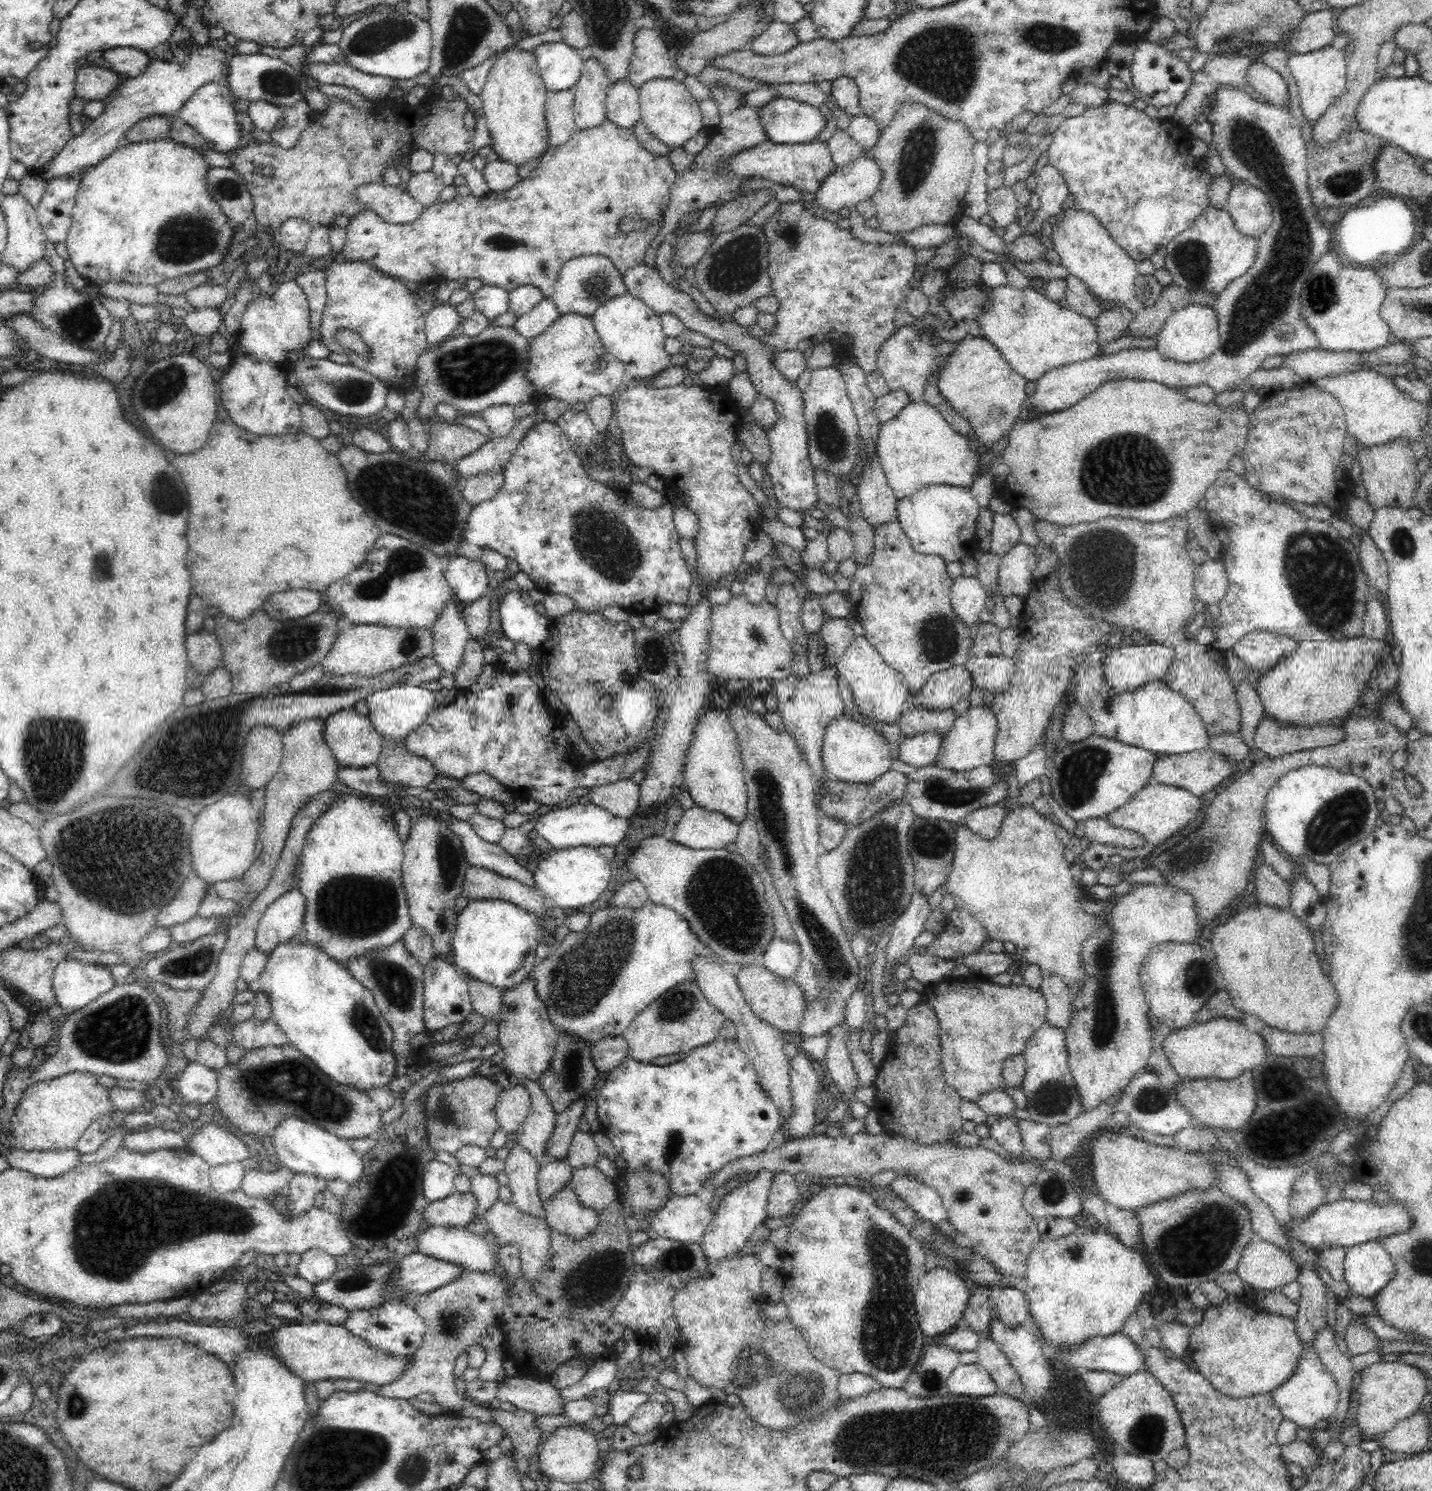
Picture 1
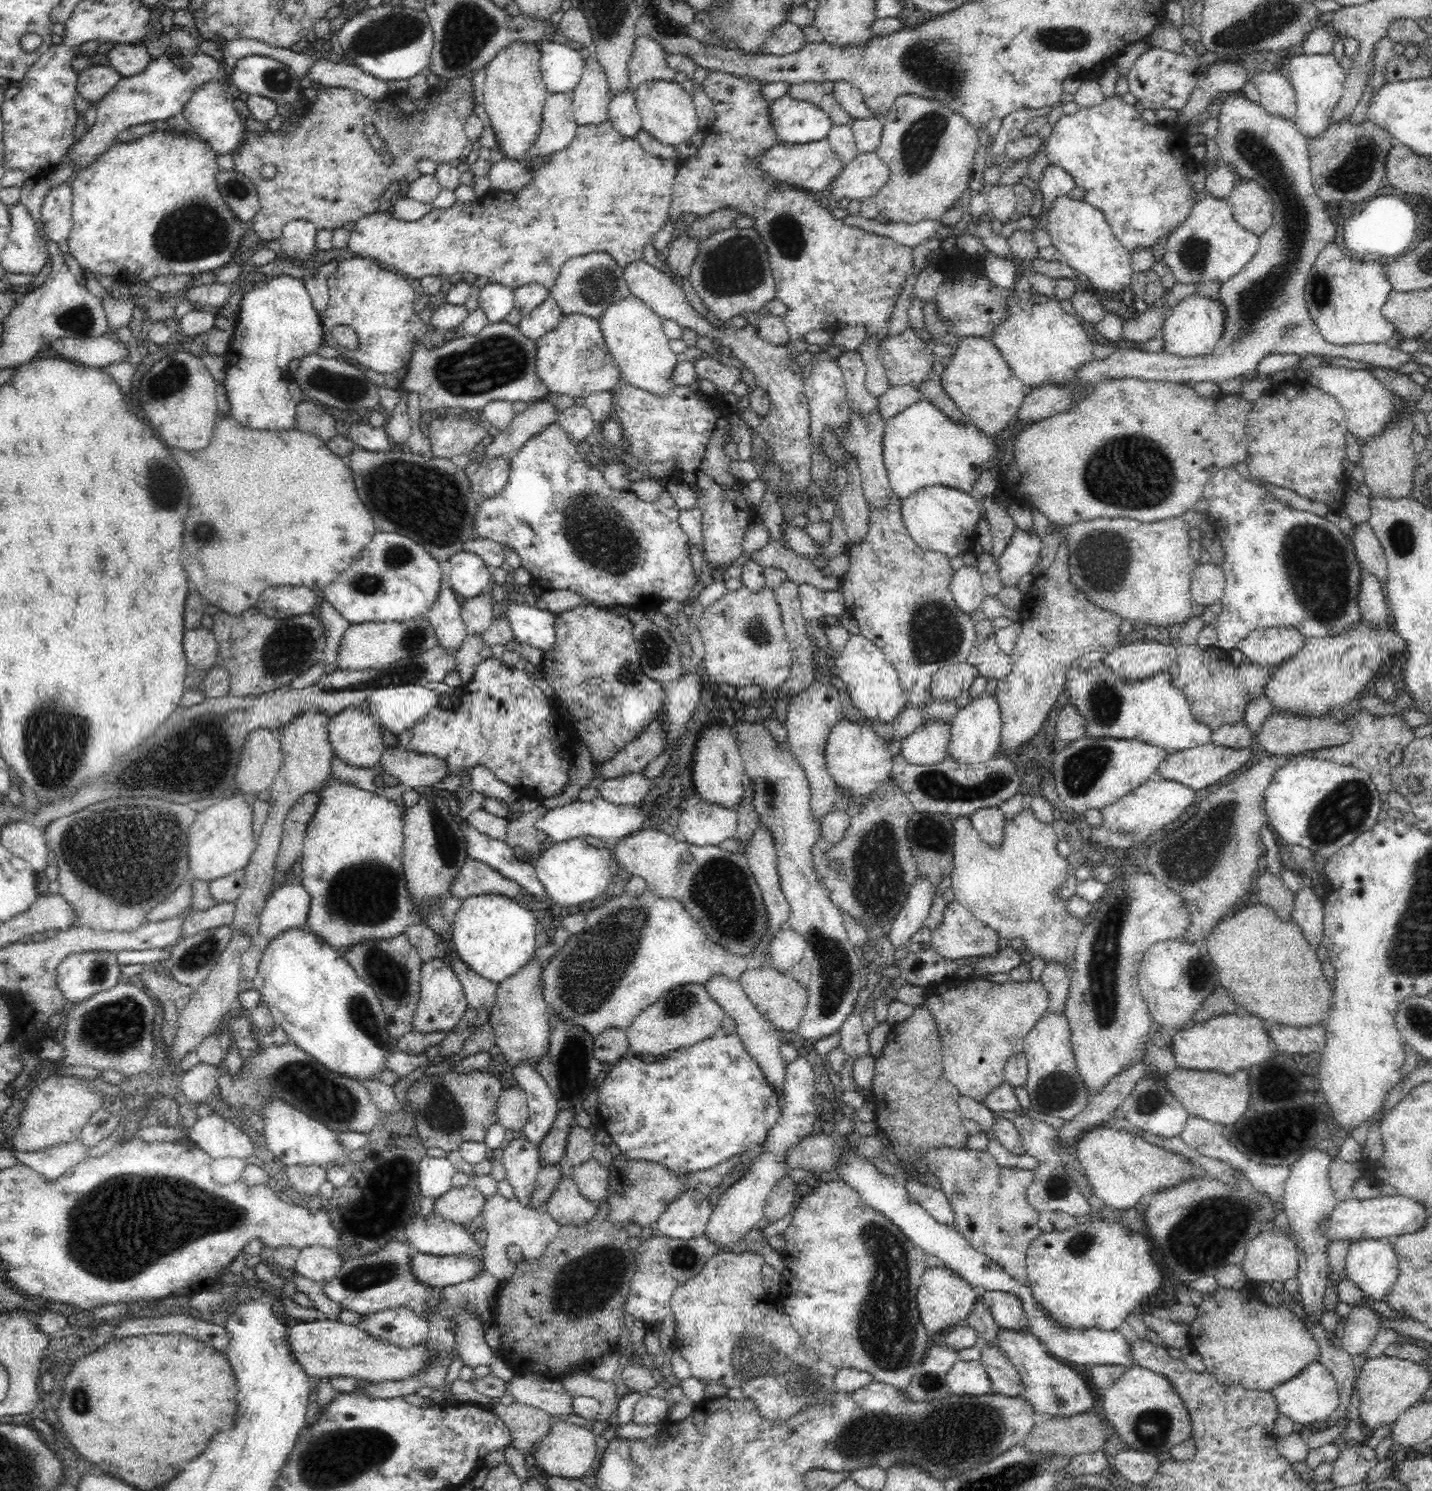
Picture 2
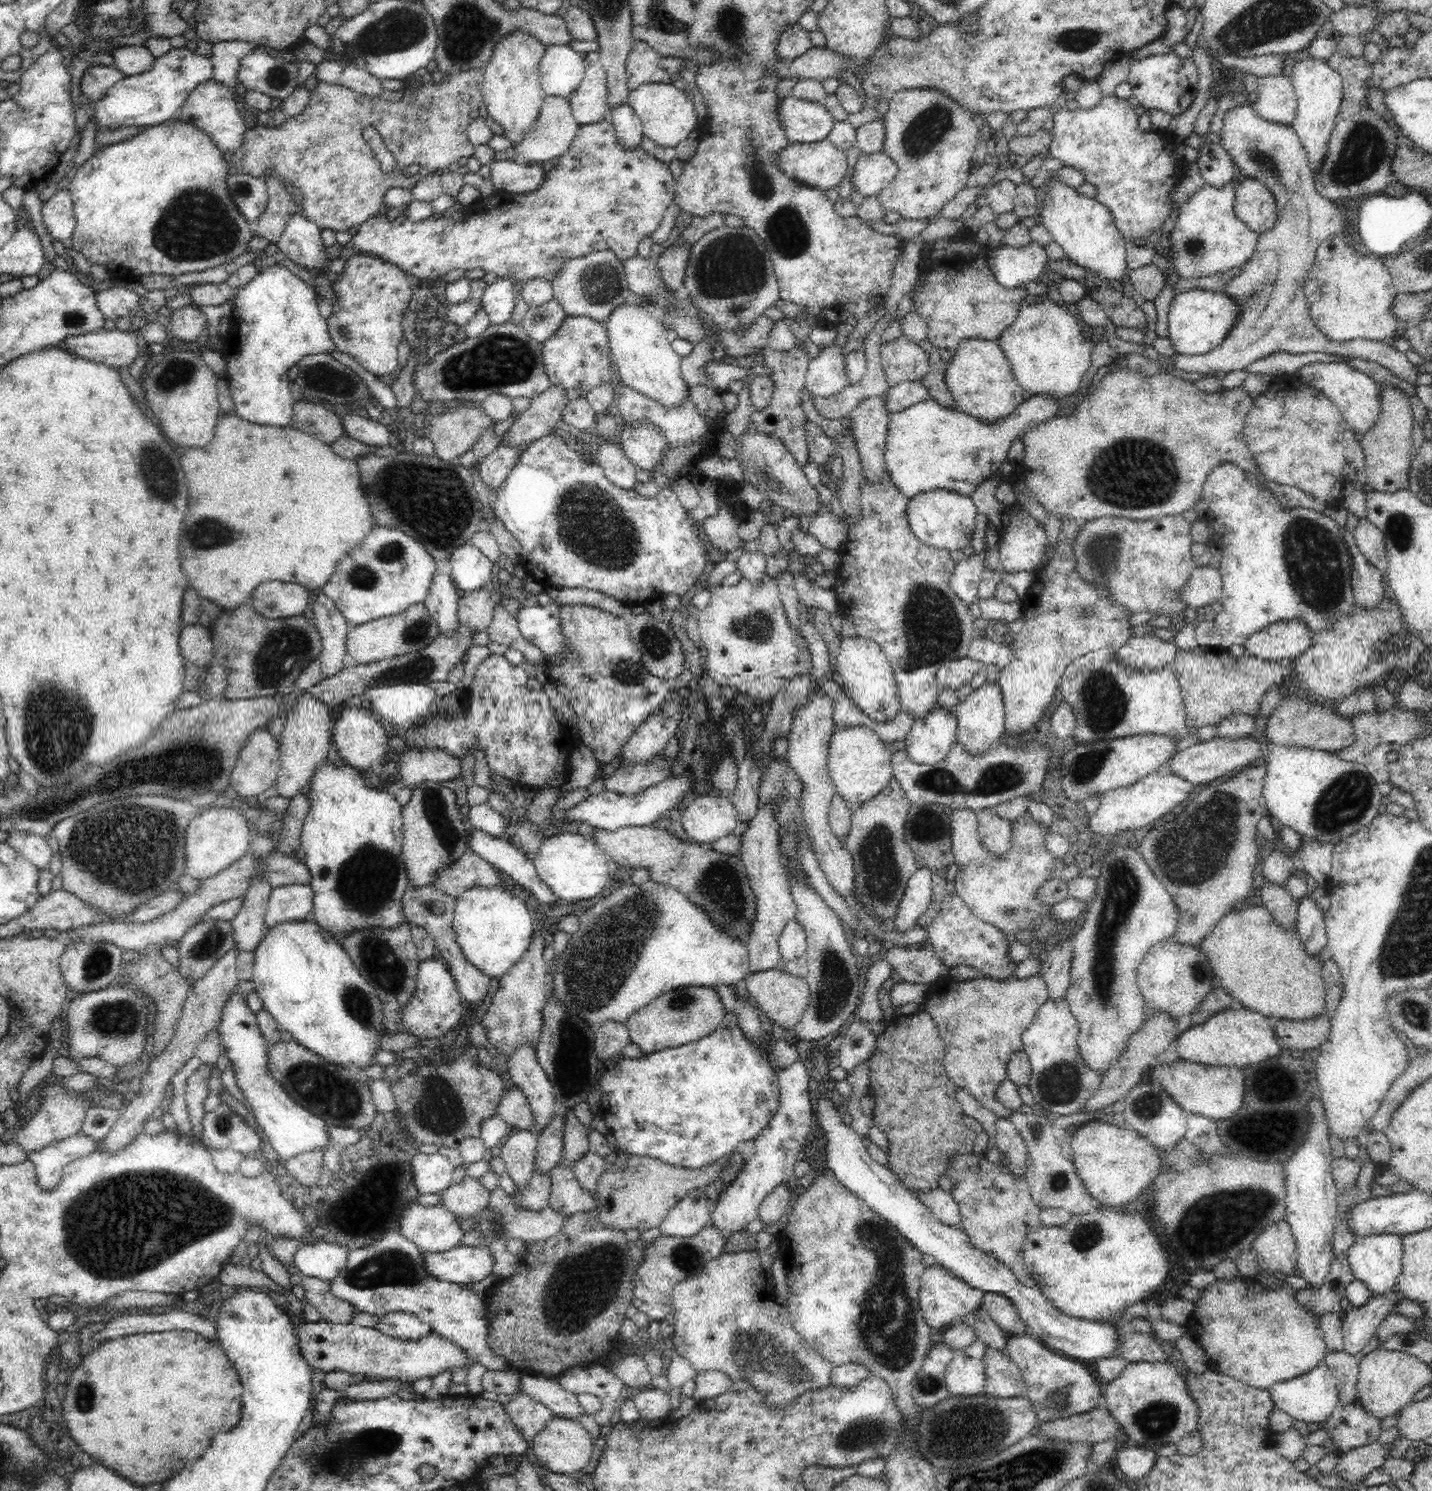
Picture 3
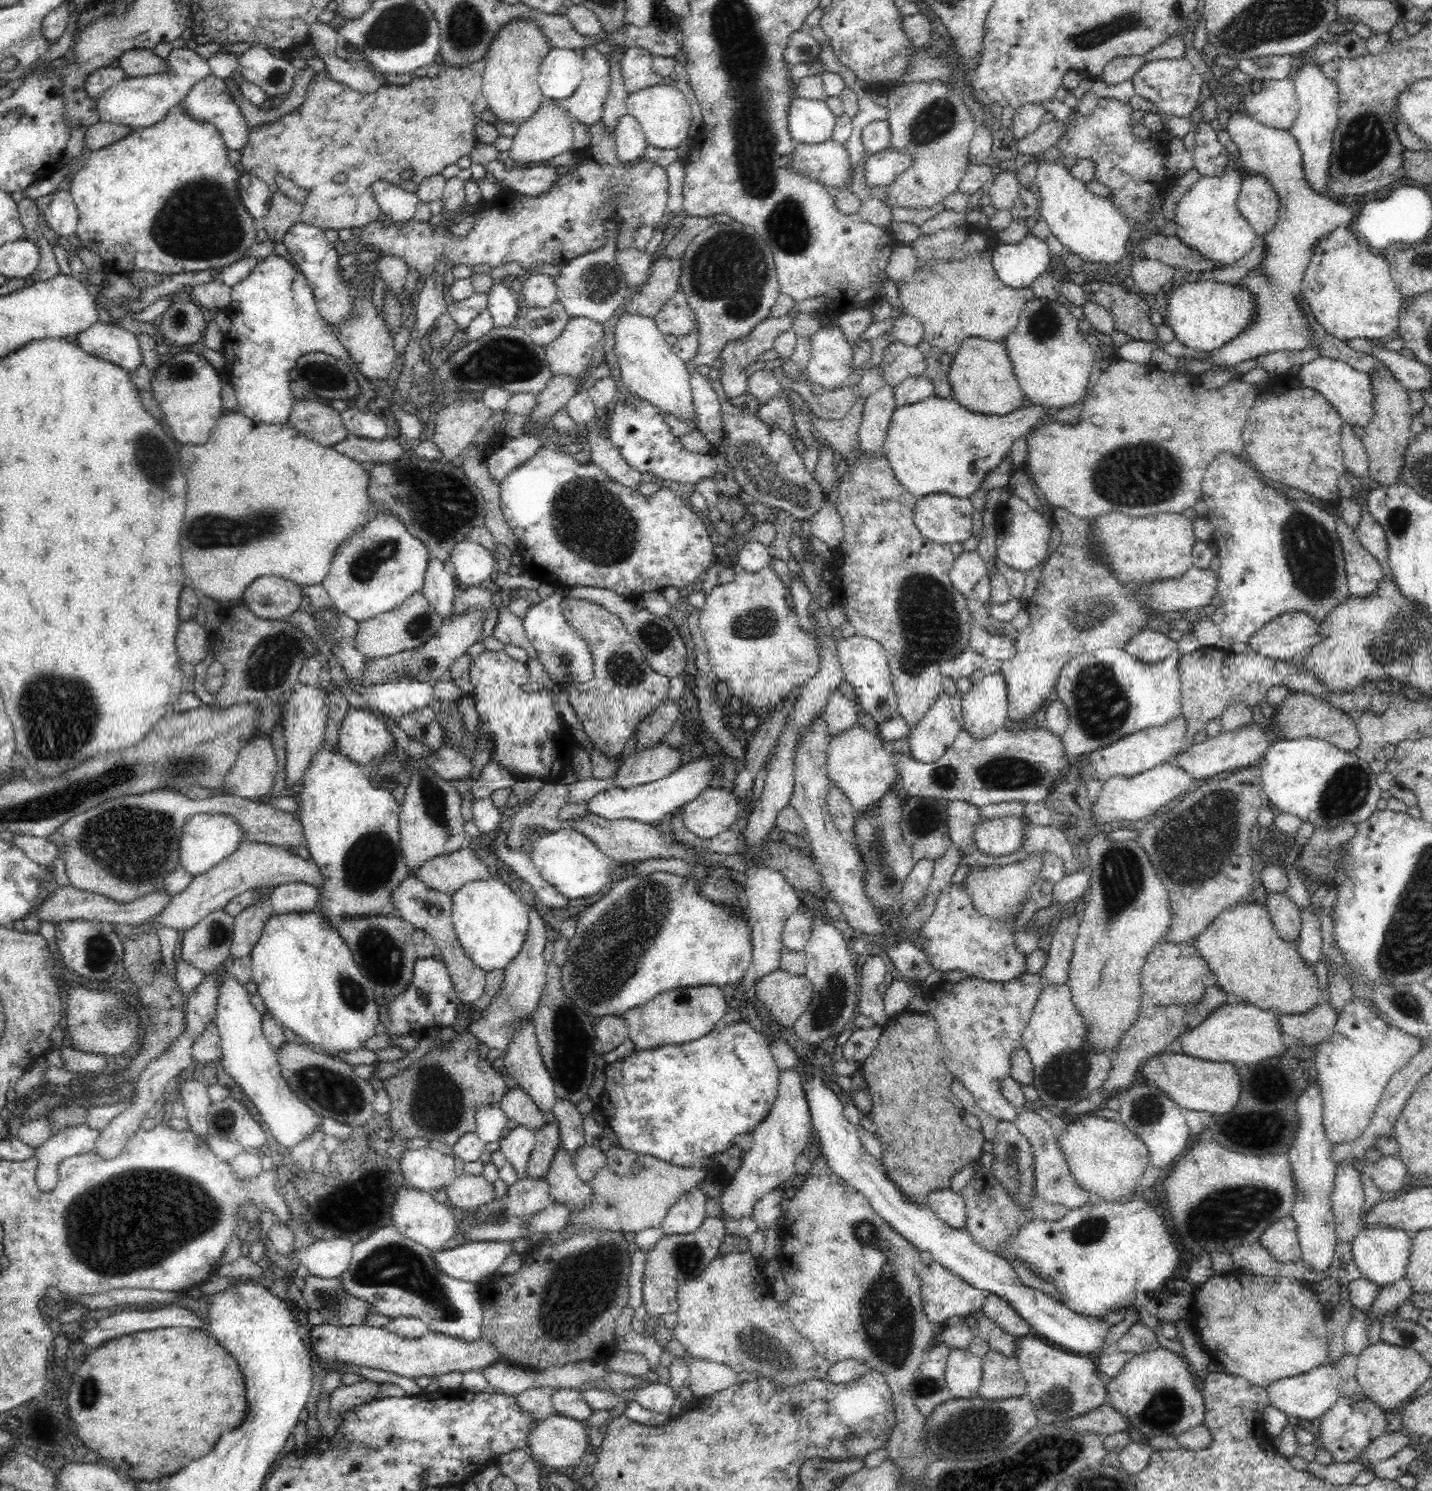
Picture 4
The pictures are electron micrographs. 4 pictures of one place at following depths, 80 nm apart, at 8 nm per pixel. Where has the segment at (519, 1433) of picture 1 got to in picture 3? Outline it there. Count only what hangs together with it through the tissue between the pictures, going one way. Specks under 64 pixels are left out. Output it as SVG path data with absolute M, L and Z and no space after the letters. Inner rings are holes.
M517 1394L502 1407L518 1429L518 1433L528 1444L543 1431L543 1428L546 1428L547 1422L556 1418L550 1409L541 1405L540 1402L530 1399L528 1395Z

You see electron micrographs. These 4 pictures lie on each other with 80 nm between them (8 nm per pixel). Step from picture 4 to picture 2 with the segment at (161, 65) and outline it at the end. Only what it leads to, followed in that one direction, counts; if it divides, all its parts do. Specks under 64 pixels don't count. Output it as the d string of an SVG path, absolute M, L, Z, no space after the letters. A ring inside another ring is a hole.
M114 44L106 54L110 67L116 69L123 77L141 73L151 61L144 45Z

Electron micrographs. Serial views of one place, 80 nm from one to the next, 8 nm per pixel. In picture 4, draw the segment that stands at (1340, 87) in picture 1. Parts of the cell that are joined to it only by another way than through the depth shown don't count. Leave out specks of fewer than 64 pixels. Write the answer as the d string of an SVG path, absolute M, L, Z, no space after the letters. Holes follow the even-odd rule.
M1304 63L1298 70L1296 74L1292 76L1295 93L1299 102L1299 113L1296 117L1294 124L1290 128L1290 133L1294 136L1294 139L1300 145L1300 151L1302 151L1302 163L1304 163L1304 175L1308 184L1312 186L1312 189L1324 197L1329 197L1327 194L1326 184L1328 184L1328 175L1329 175L1329 165L1330 165L1330 156L1332 153L1332 142L1333 135L1338 127L1338 113L1339 113L1339 88L1335 83L1335 80L1328 78L1324 73L1323 69L1317 64L1312 65L1311 63Z

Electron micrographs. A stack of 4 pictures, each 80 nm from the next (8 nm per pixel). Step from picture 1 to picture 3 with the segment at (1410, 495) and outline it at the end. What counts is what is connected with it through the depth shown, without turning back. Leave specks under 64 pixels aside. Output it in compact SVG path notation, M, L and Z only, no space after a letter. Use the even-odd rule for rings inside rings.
M1381 387L1381 413L1376 426L1372 427L1360 443L1364 451L1364 481L1374 491L1394 494L1409 488L1409 468L1414 457L1412 429L1415 425L1410 400L1404 391L1396 387Z

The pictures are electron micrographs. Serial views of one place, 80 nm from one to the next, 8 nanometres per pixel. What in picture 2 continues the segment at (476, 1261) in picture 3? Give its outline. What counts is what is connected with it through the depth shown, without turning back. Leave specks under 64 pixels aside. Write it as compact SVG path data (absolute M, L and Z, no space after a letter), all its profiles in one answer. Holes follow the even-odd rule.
M413 1246L409 1247L408 1259L412 1277L420 1285L436 1290L460 1284L472 1278L478 1270L483 1270L483 1264L472 1261L472 1257L464 1255L439 1257L424 1254Z

